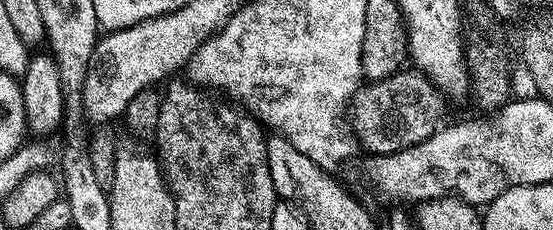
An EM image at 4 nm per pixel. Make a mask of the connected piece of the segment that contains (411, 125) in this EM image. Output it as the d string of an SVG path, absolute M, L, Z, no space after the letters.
M404 68L388 78L380 78L364 85L355 94L349 107L349 121L359 139L362 149L368 150L371 156L401 152L405 148L413 148L413 144L421 144L429 140L436 130L444 125L443 113L447 110L444 91L426 74L415 68Z

